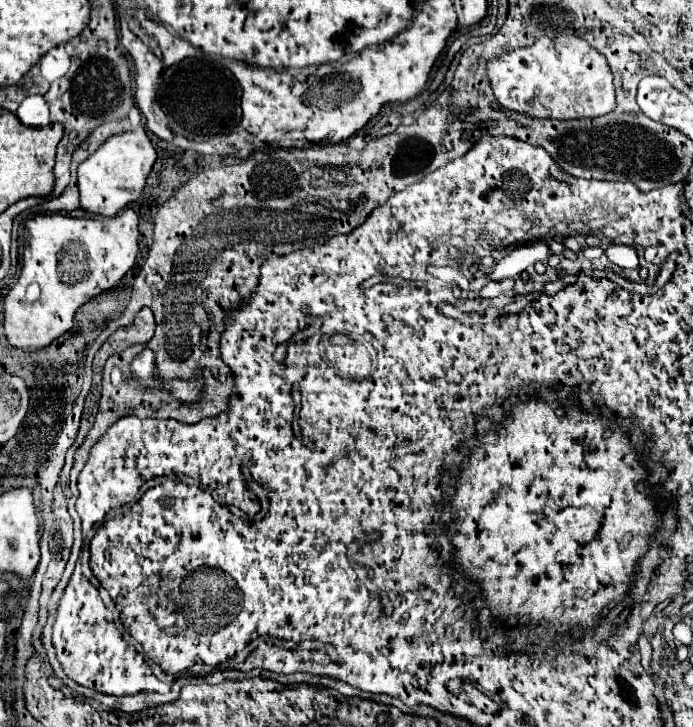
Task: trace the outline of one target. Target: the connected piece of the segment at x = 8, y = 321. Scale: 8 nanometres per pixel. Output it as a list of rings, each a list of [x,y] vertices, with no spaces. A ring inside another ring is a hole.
[[[124,209],[112,219],[76,219],[66,215],[36,215],[28,219],[28,243],[24,247],[24,265],[18,283],[4,299],[4,335],[8,343],[22,351],[46,349],[54,339],[62,337],[74,327],[76,311],[114,287],[132,269],[138,255],[139,216],[132,209]]]

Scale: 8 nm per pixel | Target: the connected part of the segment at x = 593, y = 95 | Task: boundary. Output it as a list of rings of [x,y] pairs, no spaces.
[[[560,35],[552,39],[540,37],[530,47],[512,49],[502,57],[488,61],[486,75],[498,103],[530,119],[588,119],[612,113],[616,109],[614,75],[606,63],[606,57],[578,35]]]

